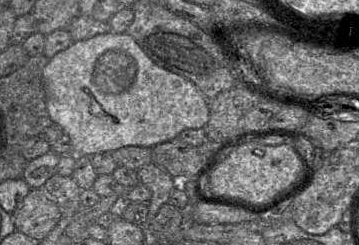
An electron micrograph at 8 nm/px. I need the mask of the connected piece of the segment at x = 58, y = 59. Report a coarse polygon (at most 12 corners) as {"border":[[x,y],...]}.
{"border":[[128,33],[43,70],[72,155],[204,128],[209,101]]}

